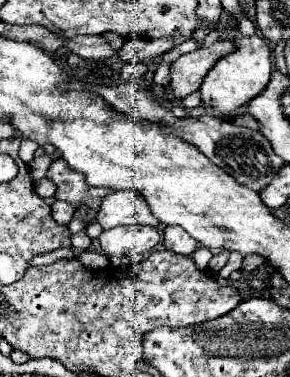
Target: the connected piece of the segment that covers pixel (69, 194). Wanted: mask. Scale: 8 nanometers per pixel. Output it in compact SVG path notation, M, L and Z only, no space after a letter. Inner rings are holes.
M61 158L53 160L53 164L51 164L49 172L47 172L47 178L57 184L55 198L67 200L73 206L87 204L91 208L89 214L85 216L87 224L95 220L95 208L99 208L99 200L103 196L107 196L107 192L113 192L109 188L91 188L91 186L87 186L85 176L71 170L71 168L67 168L67 164L63 164Z

